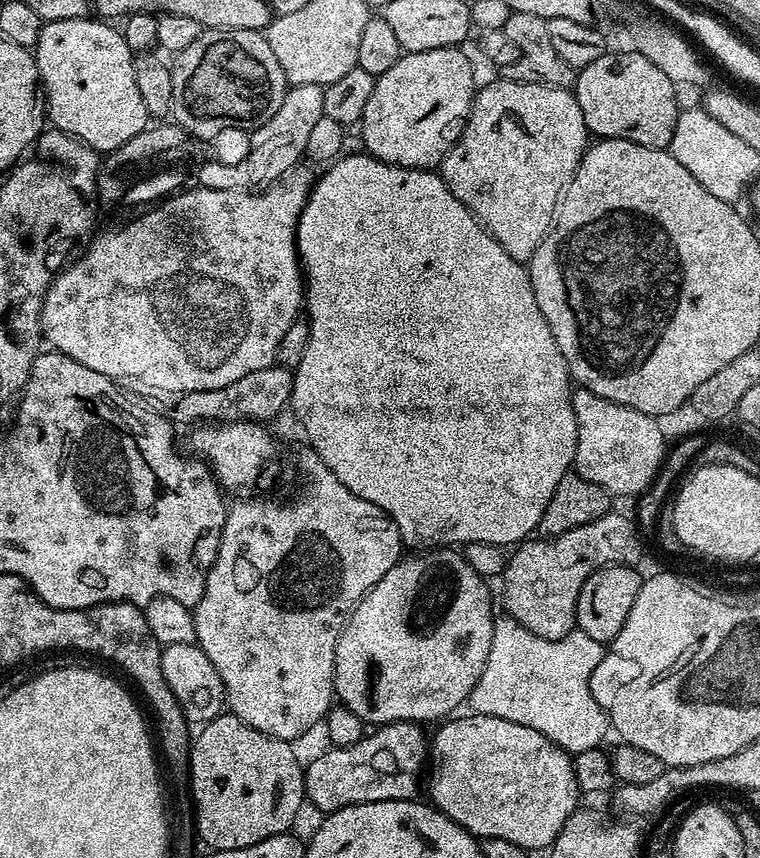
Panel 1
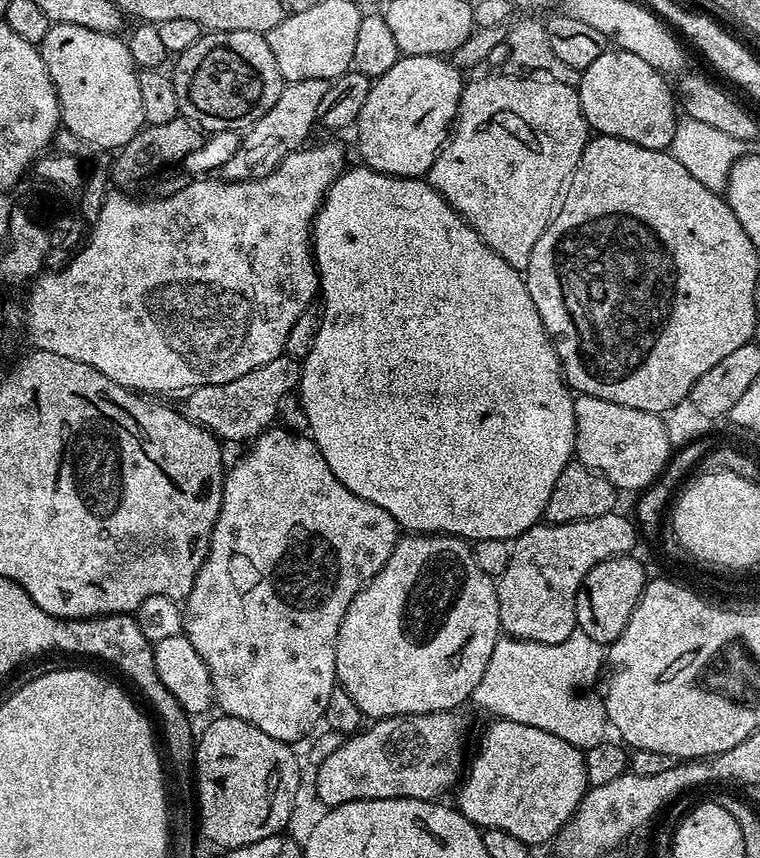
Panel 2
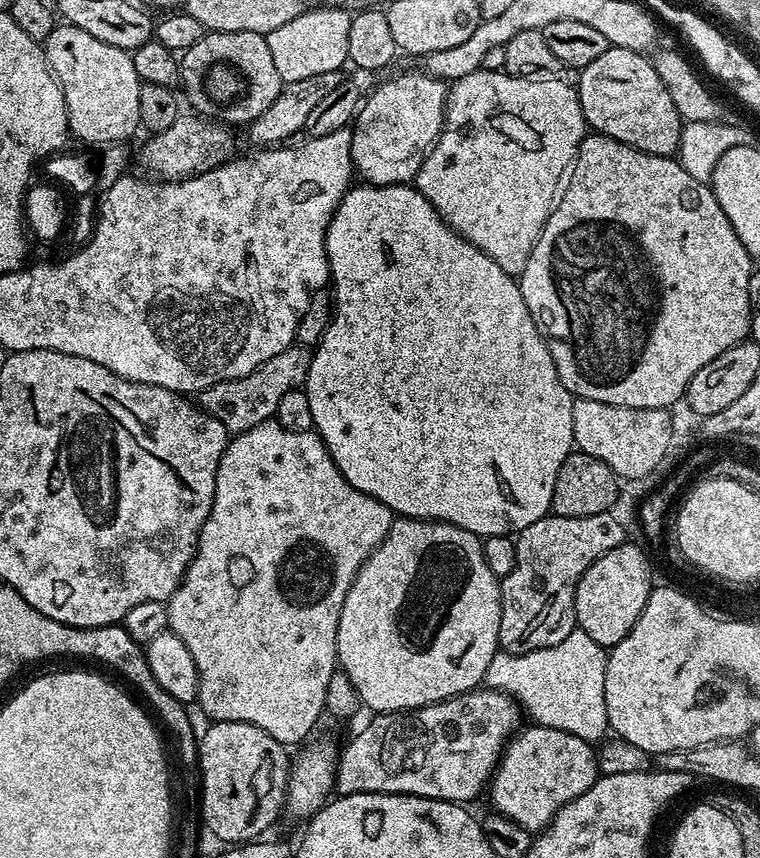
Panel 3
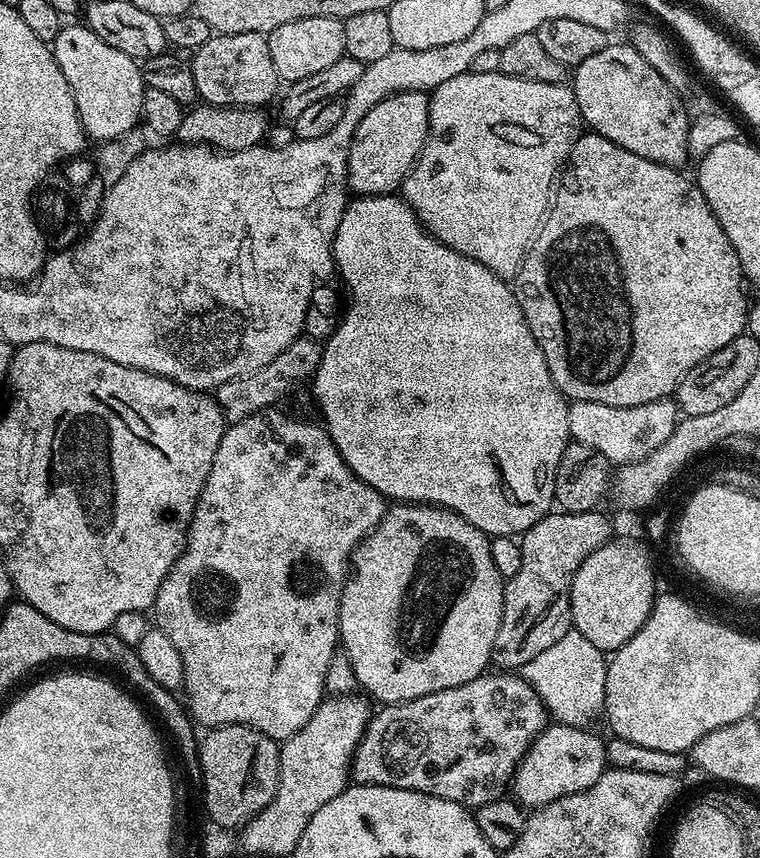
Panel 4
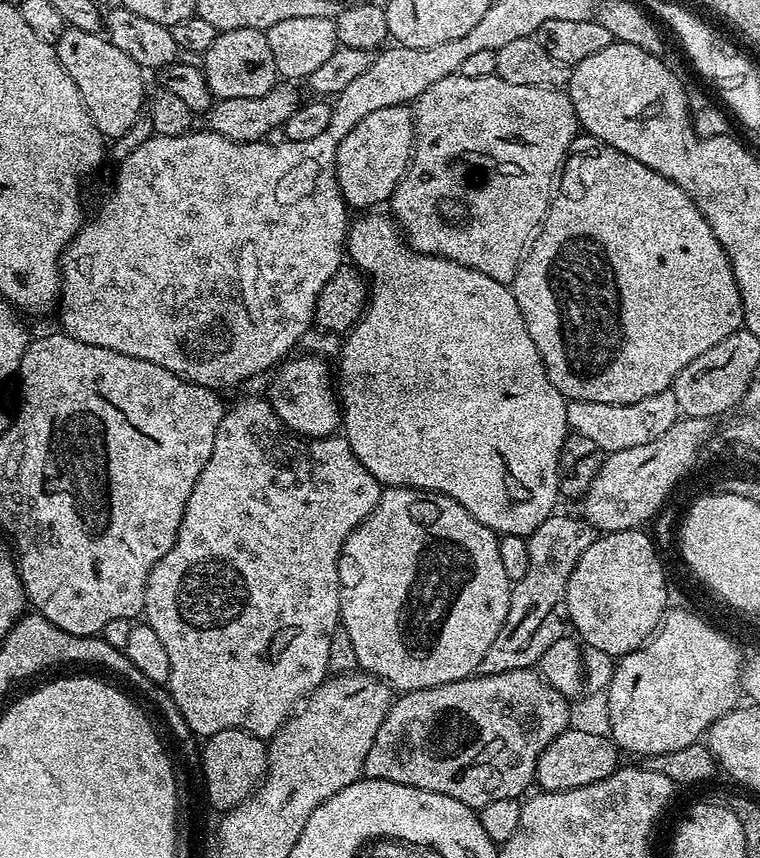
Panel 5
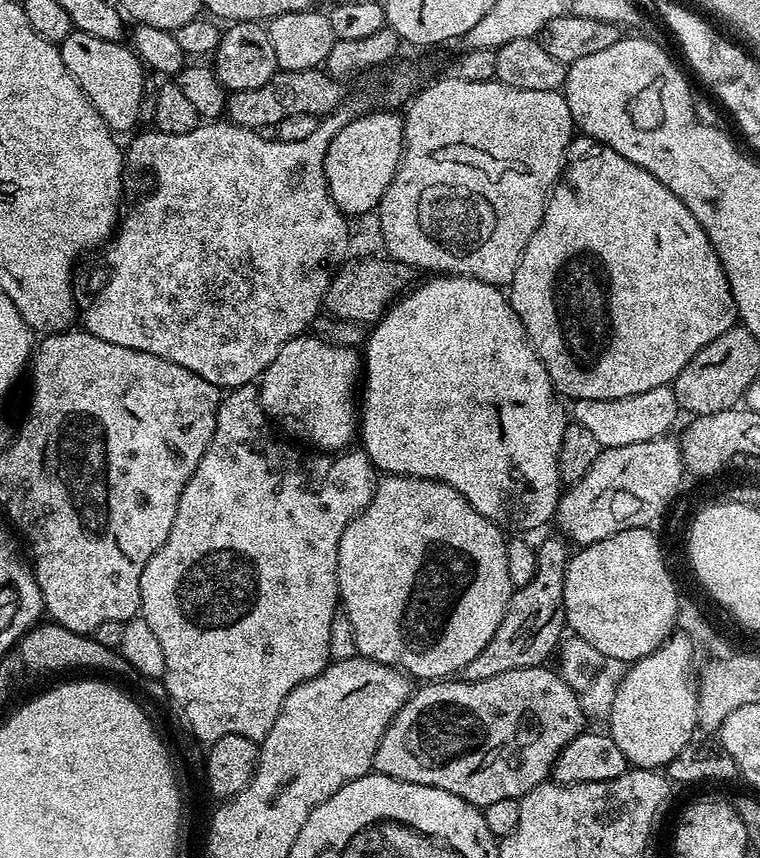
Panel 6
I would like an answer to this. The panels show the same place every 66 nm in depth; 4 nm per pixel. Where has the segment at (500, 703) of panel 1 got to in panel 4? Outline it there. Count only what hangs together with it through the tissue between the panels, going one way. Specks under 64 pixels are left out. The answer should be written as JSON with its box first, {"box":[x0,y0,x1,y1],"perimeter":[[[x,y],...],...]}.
{"box":[522,630,607,728],"perimeter":[[[575,630],[562,634],[554,646],[530,658],[522,669],[524,681],[542,698],[549,717],[557,724],[569,724],[575,728],[591,725],[591,720],[603,713],[607,673],[605,653]]]}

